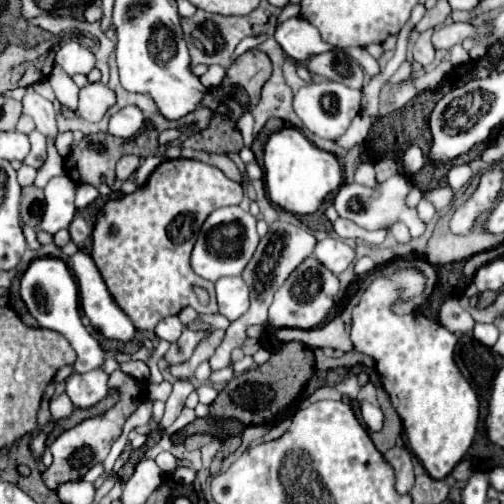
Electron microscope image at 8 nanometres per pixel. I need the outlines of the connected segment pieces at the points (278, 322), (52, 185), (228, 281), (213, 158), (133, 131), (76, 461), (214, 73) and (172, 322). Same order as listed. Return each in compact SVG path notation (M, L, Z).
M313 256L307 258L291 276L285 280L285 284L275 292L275 300L269 306L269 324L273 328L315 328L319 326L327 312L331 310L335 302L335 294L339 290L339 280L335 274L331 274L323 264L319 264Z
M65 176L51 178L45 186L45 212L39 222L39 230L55 234L61 228L69 228L75 216L75 190L73 182Z
M239 276L233 278L219 278L215 282L217 290L217 302L219 302L219 314L223 314L227 320L241 318L249 308L249 292L247 286Z
M209 154L207 164L217 166L227 178L231 178L231 180L235 180L235 182L241 182L241 174L239 174L237 166L233 164L233 160L231 160L227 154Z
M125 106L121 108L117 114L111 116L109 120L109 134L123 138L123 140L131 140L139 134L139 130L145 124L145 114L141 112L141 108L137 106Z
M115 370L110 374L108 379L108 386L110 389L114 388L121 392L121 398L119 402L109 408L105 414L101 416L95 416L95 418L89 418L89 420L83 420L81 424L65 430L51 446L51 454L53 454L53 464L47 468L47 472L43 474L43 480L45 484L55 490L57 484L61 482L69 482L69 480L81 480L85 476L85 472L89 468L93 468L95 464L101 464L111 446L117 442L117 438L121 436L123 432L123 424L125 420L139 408L139 404L145 400L147 392L145 392L145 384L141 380L132 379L129 375L124 374L121 370Z
M211 66L211 68L201 76L201 82L203 82L203 86L211 88L211 84L219 84L219 82L225 78L225 74L227 74L227 68L223 68L223 66Z
M167 316L167 318L163 318L157 324L157 328L155 328L155 334L159 338L169 340L169 342L177 342L177 338L181 336L181 332L183 332L183 324L181 324L179 316Z

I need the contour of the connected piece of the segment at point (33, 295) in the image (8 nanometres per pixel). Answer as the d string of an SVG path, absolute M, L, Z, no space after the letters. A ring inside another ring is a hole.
M37 258L37 260L33 260L31 266L27 268L27 272L21 276L19 294L21 294L27 310L39 320L41 328L49 328L49 330L61 332L71 342L71 346L77 352L75 366L73 368L69 368L69 366L61 368L55 374L57 382L63 380L63 378L67 378L67 374L71 370L91 372L91 370L97 370L97 368L103 366L103 362L105 362L105 350L97 342L97 338L93 338L87 332L87 328L81 322L79 308L77 308L77 282L71 276L71 272L69 272L69 268L67 268L67 264L63 260L59 260L59 258Z

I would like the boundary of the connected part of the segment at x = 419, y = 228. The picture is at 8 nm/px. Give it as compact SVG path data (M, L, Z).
M393 176L389 180L385 180L383 184L379 184L379 188L367 188L367 186L361 186L361 184L343 184L343 194L339 192L333 200L333 206L337 210L337 214L341 218L347 218L355 224L359 224L361 228L365 230L377 230L377 228L389 228L393 222L397 220L403 220L409 230L411 230L411 236L417 238L423 234L425 230L425 224L417 218L417 212L407 208L405 206L405 196L409 194L411 190L411 182L407 178L401 178L401 176Z

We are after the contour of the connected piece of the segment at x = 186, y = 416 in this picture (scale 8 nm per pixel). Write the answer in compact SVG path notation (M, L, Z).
M184 407L181 414L177 418L177 420L171 426L165 429L165 433L168 436L172 436L174 433L181 430L186 425L188 425L193 420L195 420L195 418L196 418L196 415L195 415L194 410Z

